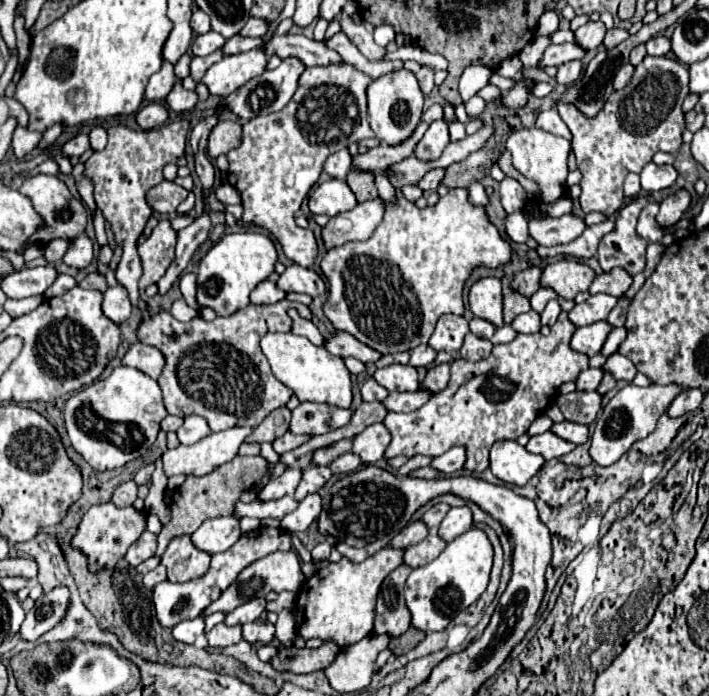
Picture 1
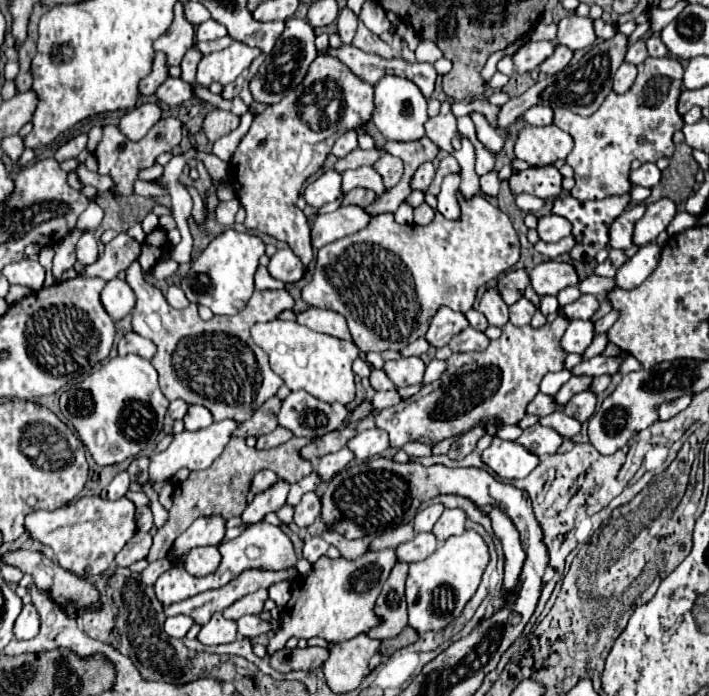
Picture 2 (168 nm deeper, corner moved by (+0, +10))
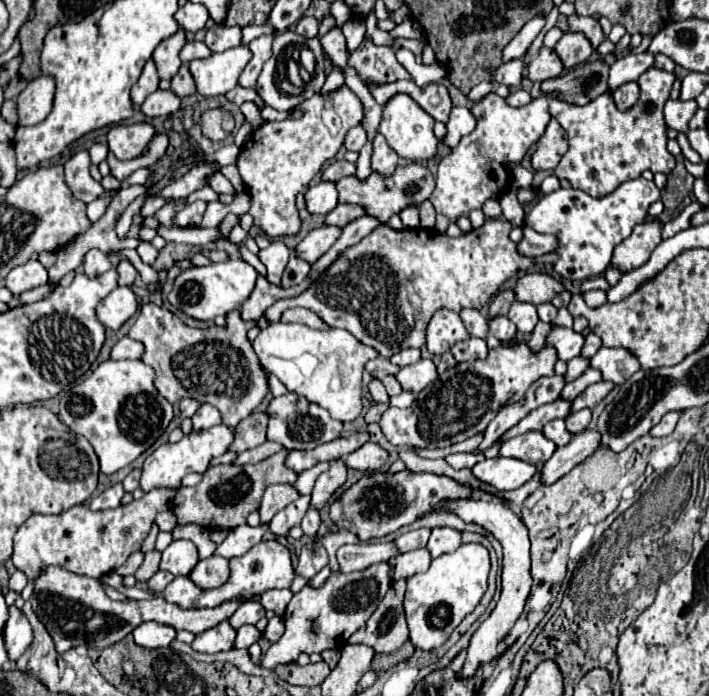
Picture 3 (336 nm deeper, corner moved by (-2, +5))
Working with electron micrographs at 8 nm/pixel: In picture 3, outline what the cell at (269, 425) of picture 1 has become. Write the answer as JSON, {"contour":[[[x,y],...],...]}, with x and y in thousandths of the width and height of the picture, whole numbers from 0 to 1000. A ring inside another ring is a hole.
{"contour":[[[354,593],[331,614],[331,631],[326,636],[326,648],[340,651],[357,645],[377,634],[377,593]]]}

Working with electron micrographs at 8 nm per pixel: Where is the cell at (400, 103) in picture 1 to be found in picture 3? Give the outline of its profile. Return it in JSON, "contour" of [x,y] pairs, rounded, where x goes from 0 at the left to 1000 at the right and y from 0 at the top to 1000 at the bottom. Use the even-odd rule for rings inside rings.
{"contour":[[[563,134],[563,136],[554,136],[543,148],[535,191],[543,197],[549,211],[554,211],[560,217],[563,226],[594,234],[594,231],[602,231],[605,226],[611,226],[616,217],[619,203],[611,191],[611,177],[614,177],[614,171],[602,159],[597,159],[591,154],[591,148],[585,148],[574,134]]]}

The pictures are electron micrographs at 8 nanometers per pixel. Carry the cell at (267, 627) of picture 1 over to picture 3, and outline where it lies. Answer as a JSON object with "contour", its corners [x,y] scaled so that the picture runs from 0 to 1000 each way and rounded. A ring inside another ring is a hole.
{"contour":[[[343,898],[340,904],[334,904],[331,930],[354,930],[357,924],[362,924],[365,915],[368,915],[368,907],[360,898]]]}

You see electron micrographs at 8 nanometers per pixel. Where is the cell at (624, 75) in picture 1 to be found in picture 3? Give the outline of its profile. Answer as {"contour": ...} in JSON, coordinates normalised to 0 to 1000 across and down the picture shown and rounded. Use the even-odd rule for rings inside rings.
{"contour":[[[898,116],[879,119],[879,122],[870,125],[862,136],[865,136],[870,154],[873,154],[876,159],[882,159],[882,157],[887,157],[887,154],[893,154],[893,151],[898,148],[898,142],[901,142],[901,122],[898,122]]]}

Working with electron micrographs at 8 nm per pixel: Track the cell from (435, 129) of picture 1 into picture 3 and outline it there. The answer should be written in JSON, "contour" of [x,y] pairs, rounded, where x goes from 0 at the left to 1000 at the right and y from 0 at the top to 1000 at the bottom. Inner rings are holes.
{"contour":[[[639,154],[636,157],[636,168],[630,177],[630,191],[625,194],[625,205],[630,211],[642,211],[647,205],[647,200],[659,191],[664,191],[670,185],[670,168],[664,165],[664,159],[659,154]]]}

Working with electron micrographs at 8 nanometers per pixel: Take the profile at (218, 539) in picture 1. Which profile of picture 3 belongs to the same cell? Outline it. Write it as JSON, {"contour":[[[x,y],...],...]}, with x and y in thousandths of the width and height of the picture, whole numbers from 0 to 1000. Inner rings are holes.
{"contour":[[[255,774],[255,777],[244,777],[230,792],[224,818],[233,818],[233,820],[238,820],[244,826],[267,826],[278,806],[281,806],[278,786],[269,777]]]}

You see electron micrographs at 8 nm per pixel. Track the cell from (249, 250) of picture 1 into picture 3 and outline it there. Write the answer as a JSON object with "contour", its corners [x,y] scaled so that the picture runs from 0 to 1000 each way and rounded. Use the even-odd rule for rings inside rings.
{"contour":[[[323,369],[320,375],[312,375],[312,378],[261,386],[247,401],[247,409],[236,424],[236,430],[258,450],[283,461],[295,461],[306,453],[320,453],[329,444],[340,441],[351,430],[360,412],[360,401],[362,401],[362,389],[348,375],[343,375],[340,369]]]}

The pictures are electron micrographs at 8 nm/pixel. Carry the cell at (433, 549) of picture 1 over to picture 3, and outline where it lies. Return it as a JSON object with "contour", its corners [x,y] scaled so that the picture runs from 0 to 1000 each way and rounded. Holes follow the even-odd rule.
{"contour":[[[594,786],[594,789],[585,789],[585,792],[574,792],[574,795],[563,795],[554,803],[551,829],[554,829],[554,835],[577,832],[585,823],[602,820],[605,812],[608,812],[608,795],[602,792],[602,786]]]}

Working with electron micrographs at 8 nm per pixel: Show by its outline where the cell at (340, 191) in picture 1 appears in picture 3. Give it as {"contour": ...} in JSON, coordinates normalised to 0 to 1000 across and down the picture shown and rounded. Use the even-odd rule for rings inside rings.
{"contour":[[[453,260],[433,272],[430,289],[433,289],[436,306],[461,309],[475,297],[475,272],[467,260]]]}

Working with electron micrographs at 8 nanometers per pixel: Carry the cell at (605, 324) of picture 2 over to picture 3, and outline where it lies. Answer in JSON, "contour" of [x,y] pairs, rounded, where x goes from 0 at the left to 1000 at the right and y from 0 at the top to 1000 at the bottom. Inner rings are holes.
{"contour":[[[836,476],[828,481],[828,487],[825,487],[825,496],[822,496],[822,504],[819,504],[819,510],[822,513],[836,513],[842,504],[845,504],[845,499],[848,499],[848,487],[845,487],[845,481],[839,481]]]}

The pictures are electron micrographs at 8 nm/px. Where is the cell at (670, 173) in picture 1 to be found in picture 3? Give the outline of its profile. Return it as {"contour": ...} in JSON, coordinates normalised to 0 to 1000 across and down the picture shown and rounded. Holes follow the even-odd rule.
{"contour":[[[910,254],[890,257],[873,266],[862,280],[848,286],[836,286],[822,274],[811,272],[786,272],[769,280],[752,303],[740,312],[740,323],[755,329],[757,335],[780,335],[788,343],[788,375],[783,378],[783,389],[805,404],[822,404],[831,398],[842,398],[853,392],[862,378],[865,358],[890,338],[898,320],[907,320],[913,309],[913,297],[932,283],[932,274],[921,260]]]}

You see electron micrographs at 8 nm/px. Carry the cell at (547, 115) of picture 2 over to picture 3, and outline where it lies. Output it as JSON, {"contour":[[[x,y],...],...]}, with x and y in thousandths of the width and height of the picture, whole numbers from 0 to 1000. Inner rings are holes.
{"contour":[[[690,134],[676,148],[670,148],[664,154],[664,162],[673,171],[670,188],[664,194],[656,194],[636,217],[636,223],[619,231],[616,269],[605,283],[614,303],[642,318],[647,309],[659,309],[664,300],[678,300],[684,286],[707,283],[709,274],[718,272],[718,249],[709,237],[718,231],[732,234],[740,223],[740,214],[757,205],[757,200],[769,191],[769,182],[777,171],[772,148],[772,139],[760,139],[746,151],[726,157],[698,134]]]}

